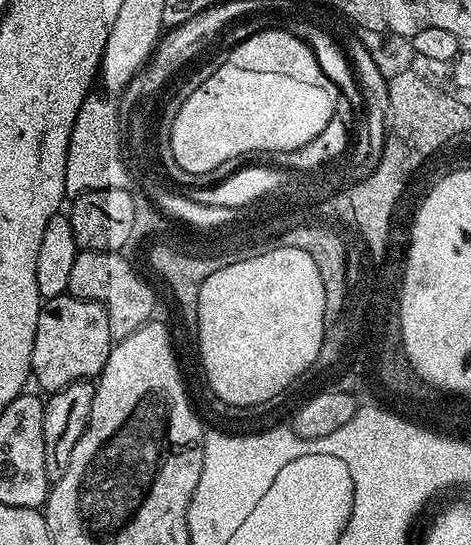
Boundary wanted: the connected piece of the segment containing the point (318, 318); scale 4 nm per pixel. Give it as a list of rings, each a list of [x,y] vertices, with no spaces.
[[[299,247],[280,248],[275,253],[269,253],[269,256],[257,257],[257,261],[245,261],[245,265],[233,265],[231,269],[225,270],[225,274],[217,274],[216,277],[210,278],[210,286],[201,298],[200,311],[202,311],[202,342],[205,344],[206,366],[217,393],[227,401],[244,404],[264,400],[276,394],[278,390],[282,390],[282,386],[293,378],[293,374],[305,369],[317,352],[321,323],[324,321],[324,307],[323,278],[319,276],[319,267],[315,267],[315,259],[311,259],[311,255],[307,255],[307,251]]]

